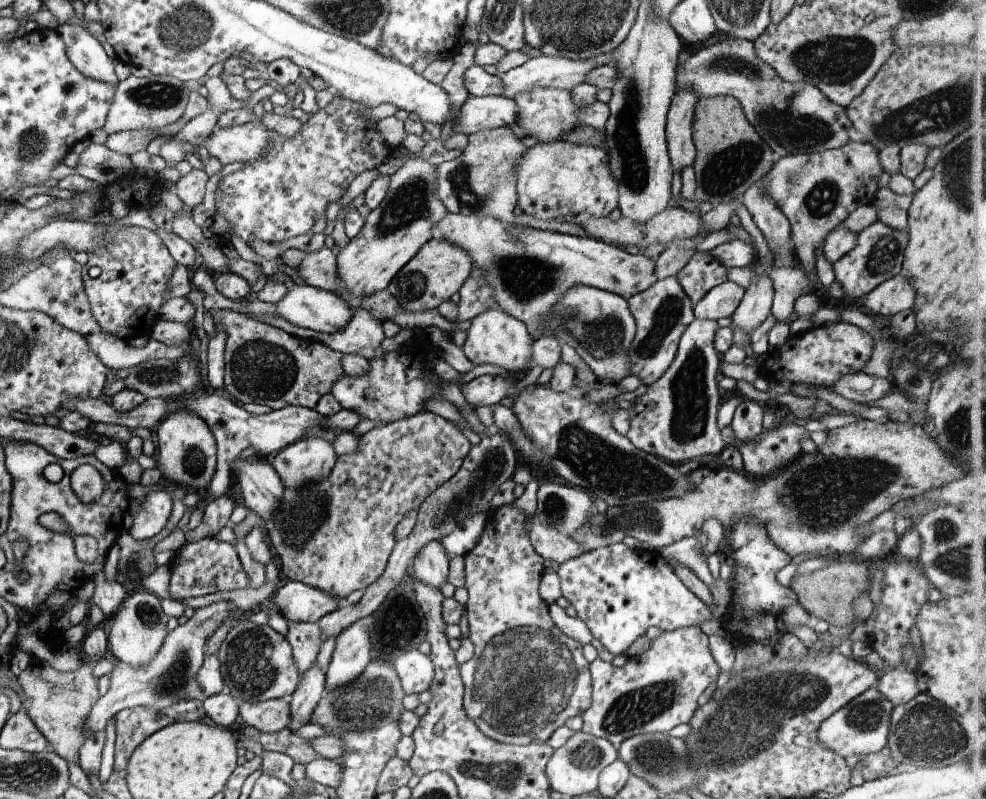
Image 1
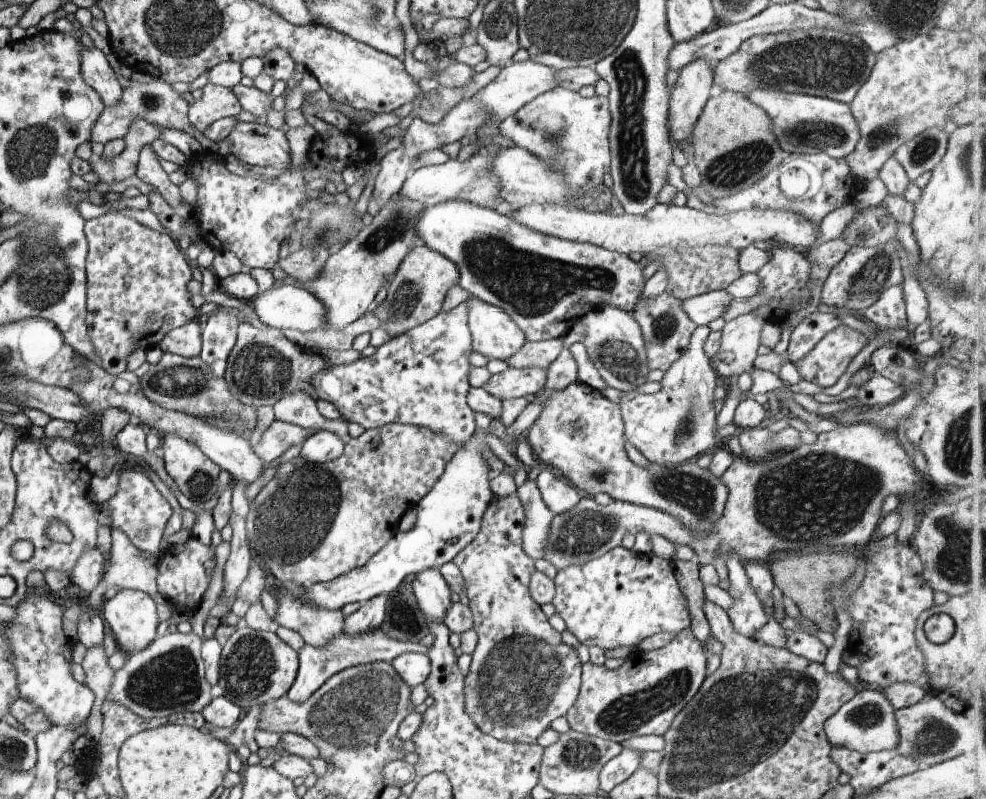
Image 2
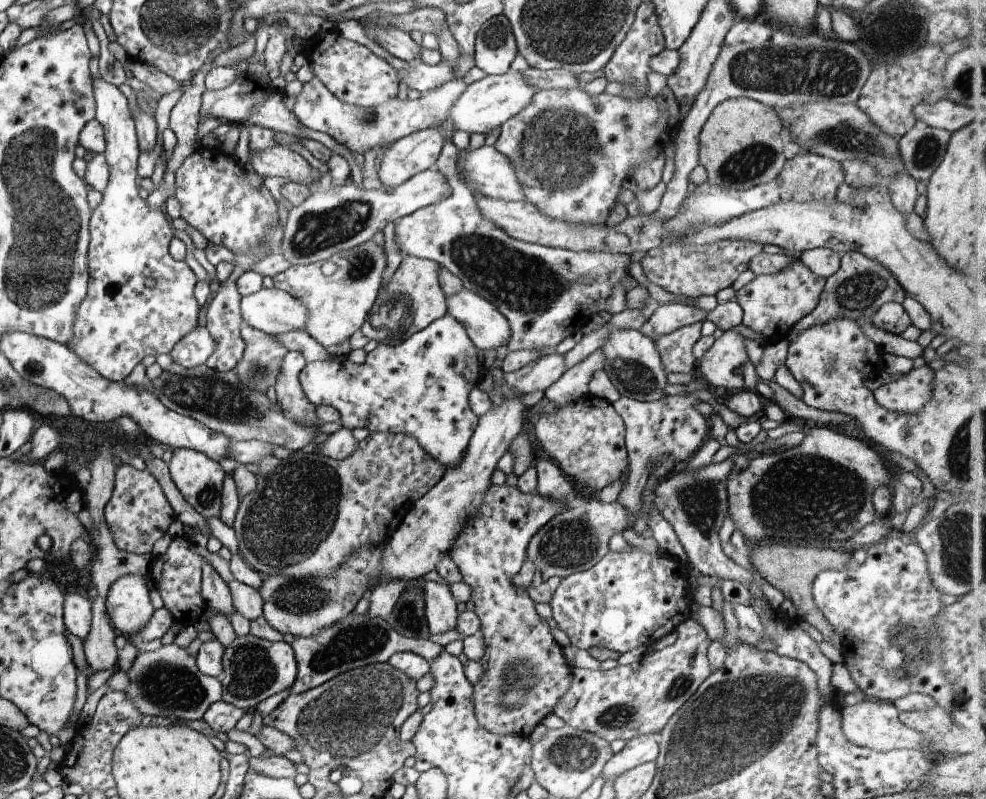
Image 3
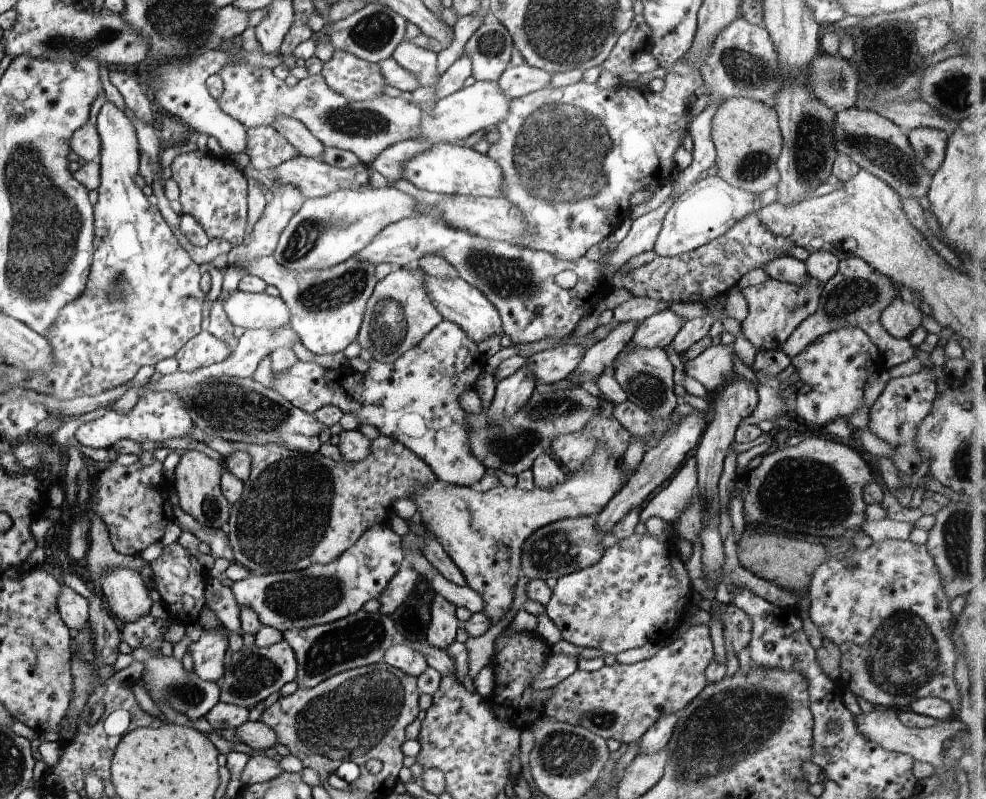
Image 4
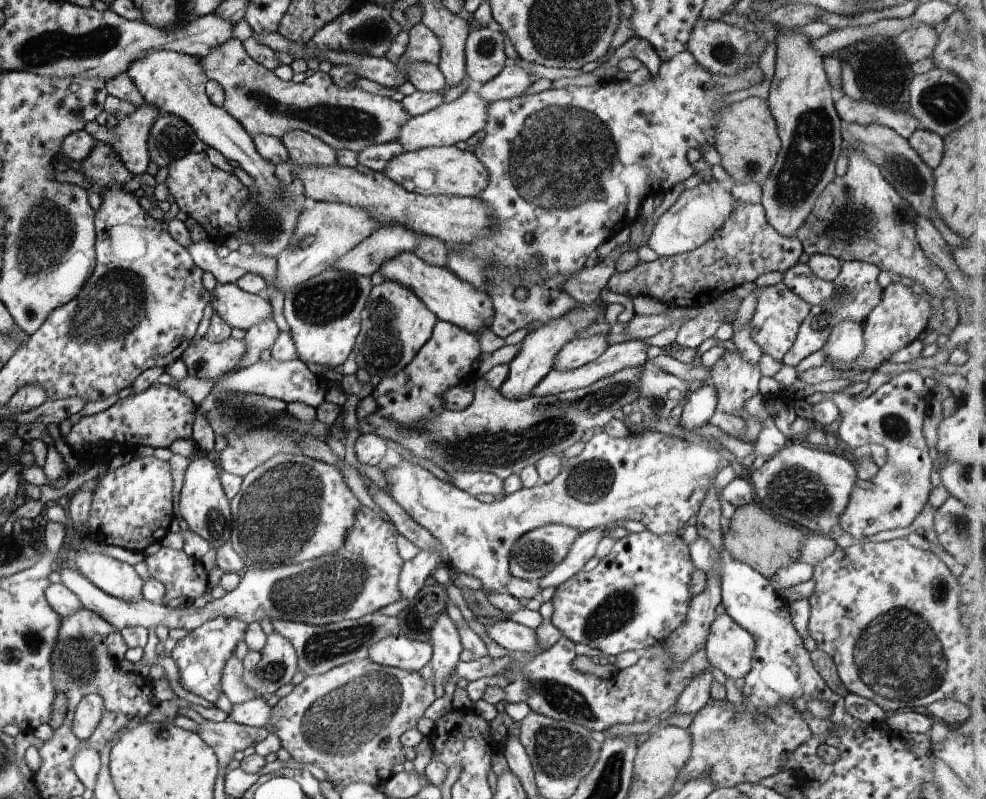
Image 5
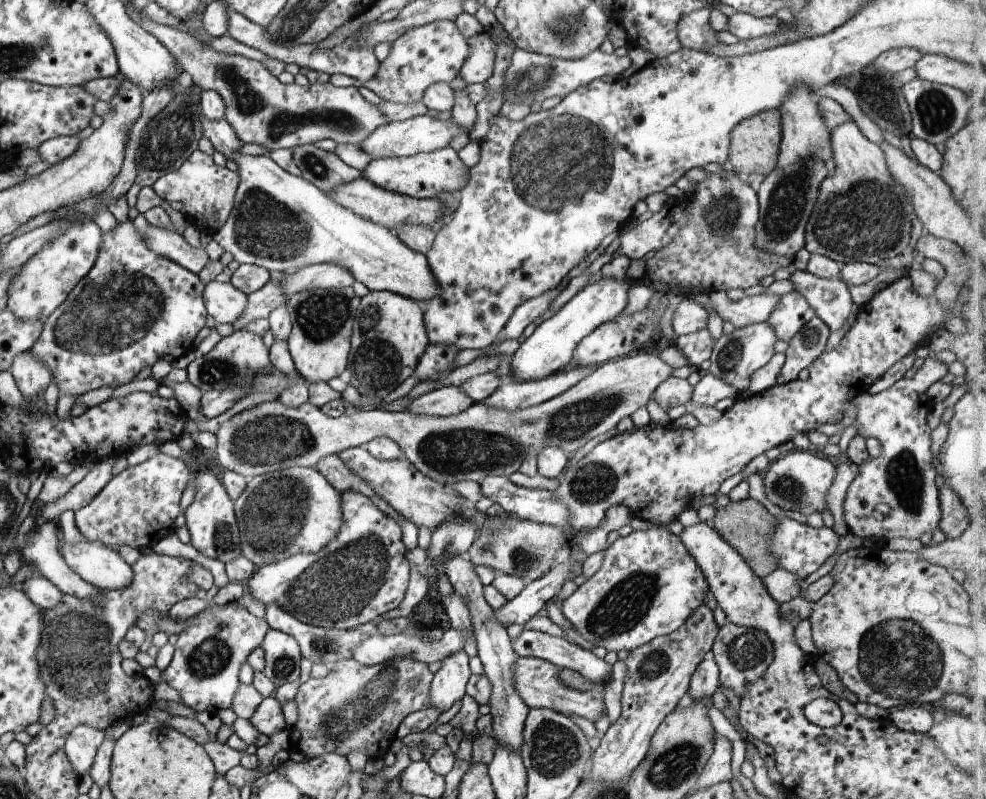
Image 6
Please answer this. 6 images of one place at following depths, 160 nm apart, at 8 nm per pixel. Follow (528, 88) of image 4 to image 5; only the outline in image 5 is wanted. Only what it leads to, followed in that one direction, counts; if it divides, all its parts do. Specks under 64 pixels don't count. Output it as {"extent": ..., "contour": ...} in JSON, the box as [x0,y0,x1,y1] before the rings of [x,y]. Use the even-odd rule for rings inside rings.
{"extent":[479,65,536,102],"contour":[[[517,65],[505,66],[498,76],[484,83],[479,90],[479,96],[488,102],[500,99],[520,97],[534,82],[536,77]]]}

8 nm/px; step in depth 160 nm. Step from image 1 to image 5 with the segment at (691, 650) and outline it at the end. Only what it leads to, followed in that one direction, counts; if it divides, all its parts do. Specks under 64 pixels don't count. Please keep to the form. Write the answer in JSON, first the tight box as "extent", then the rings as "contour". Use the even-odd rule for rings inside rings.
{"extent":[508,636,711,732],"contour":[[[563,636],[526,666],[520,667],[517,664],[508,673],[511,682],[517,681],[522,675],[535,686],[535,692],[527,700],[532,711],[586,727],[590,732],[604,732],[618,724],[634,724],[658,718],[662,712],[676,704],[682,691],[695,677],[711,668],[704,647],[684,662],[680,661],[677,666],[658,644],[645,649],[636,664],[618,670],[615,677],[604,679],[572,667],[577,655],[574,647],[575,642]],[[615,688],[620,689],[621,699],[614,695]]]}

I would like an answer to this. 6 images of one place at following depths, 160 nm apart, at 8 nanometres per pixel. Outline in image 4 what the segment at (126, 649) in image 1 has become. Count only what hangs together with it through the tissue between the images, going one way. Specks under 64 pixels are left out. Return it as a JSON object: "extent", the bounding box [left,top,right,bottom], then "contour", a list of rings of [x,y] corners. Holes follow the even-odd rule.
{"extent":[100,567,153,625],"contour":[[[116,567],[100,576],[106,606],[120,625],[138,621],[153,606],[150,590],[134,568]]]}

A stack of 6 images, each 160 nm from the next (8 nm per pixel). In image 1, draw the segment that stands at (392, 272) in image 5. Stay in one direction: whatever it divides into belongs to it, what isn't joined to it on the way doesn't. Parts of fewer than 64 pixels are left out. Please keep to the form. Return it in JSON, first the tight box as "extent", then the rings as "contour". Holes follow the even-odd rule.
{"extent":[462,306,533,375],"contour":[[[499,306],[488,308],[472,319],[467,329],[468,337],[462,347],[464,355],[475,366],[496,364],[507,370],[508,375],[523,375],[530,368],[533,340],[528,334],[527,327],[510,314],[502,311]]]}

